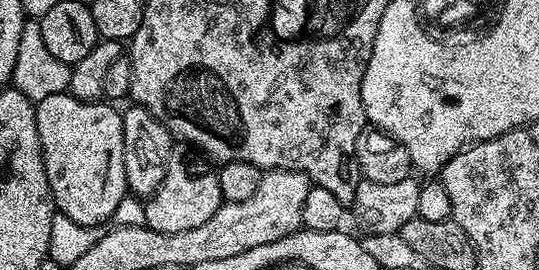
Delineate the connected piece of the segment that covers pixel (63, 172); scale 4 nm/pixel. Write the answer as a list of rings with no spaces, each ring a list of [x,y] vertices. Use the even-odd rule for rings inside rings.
[[[54,93],[54,97],[42,97],[40,103],[35,104],[36,124],[38,125],[38,141],[42,145],[42,161],[46,165],[46,181],[50,185],[50,193],[55,210],[61,215],[70,217],[70,221],[78,221],[78,225],[90,225],[99,227],[107,224],[112,215],[118,209],[118,205],[124,200],[125,195],[129,194],[126,185],[126,165],[122,161],[122,121],[123,114],[119,110],[115,111],[113,104],[108,101],[78,101],[73,95],[67,93]]]

